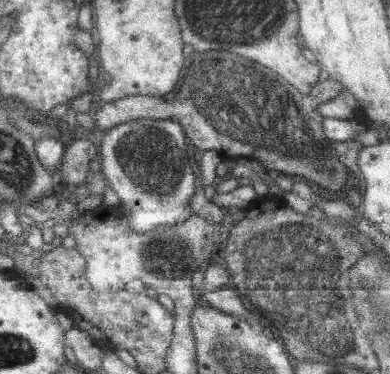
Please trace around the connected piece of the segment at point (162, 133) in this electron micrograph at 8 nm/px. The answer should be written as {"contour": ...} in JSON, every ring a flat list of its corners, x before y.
{"contour":[[137,118,137,120,127,120,121,124,116,124,113,128,107,128,105,132,102,133,102,140,100,142,99,148,99,163,100,171,105,177,105,180,108,182,109,188,113,190,117,198,117,206,126,208,129,210,128,221,133,228,133,232,139,232,139,234,145,234,145,232,151,232,151,230,159,230,159,228,171,228,173,224,177,222,183,222,186,219,189,219,192,216,191,210,189,208,189,200,191,196,194,195,197,181,193,175,193,168,191,168,191,162,189,162,189,156,187,156,187,146,185,146,185,134,180,124,176,120,167,120,166,122,161,119,155,118]]}

